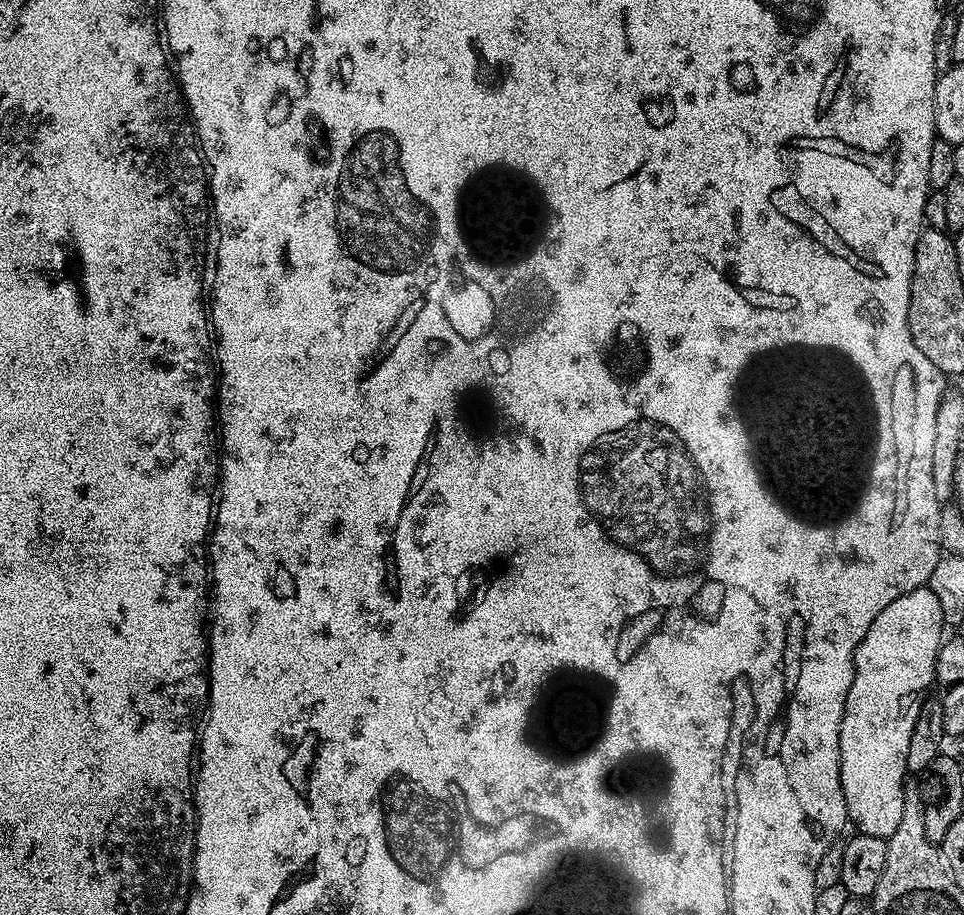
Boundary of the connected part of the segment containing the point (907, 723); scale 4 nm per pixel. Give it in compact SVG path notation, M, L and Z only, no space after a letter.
M927 586L915 588L906 594L902 594L902 598L894 598L894 602L890 602L890 606L886 606L886 610L882 610L882 614L878 614L878 618L874 618L874 622L870 622L870 630L866 630L866 638L862 638L862 642L854 654L854 666L856 667L854 682L850 682L850 690L846 698L846 706L842 714L842 726L840 727L840 781L842 782L842 790L848 807L848 818L853 825L856 823L855 831L857 833L887 838L894 834L898 822L902 819L903 810L906 807L906 801L904 801L904 776L909 775L906 754L910 750L910 734L914 734L914 722L918 718L920 705L926 696L924 691L927 688L929 691L936 679L936 659L938 658L940 645L946 636L944 630L946 630L946 623L943 618L942 605L938 602L937 595L932 593Z

